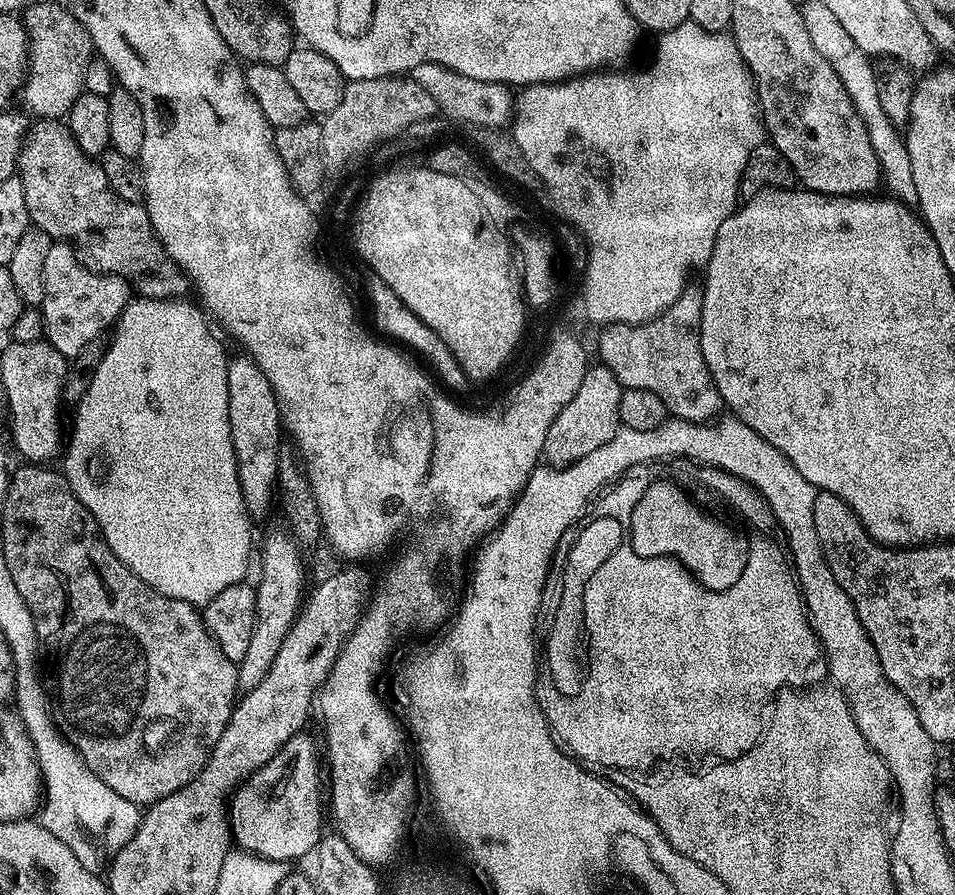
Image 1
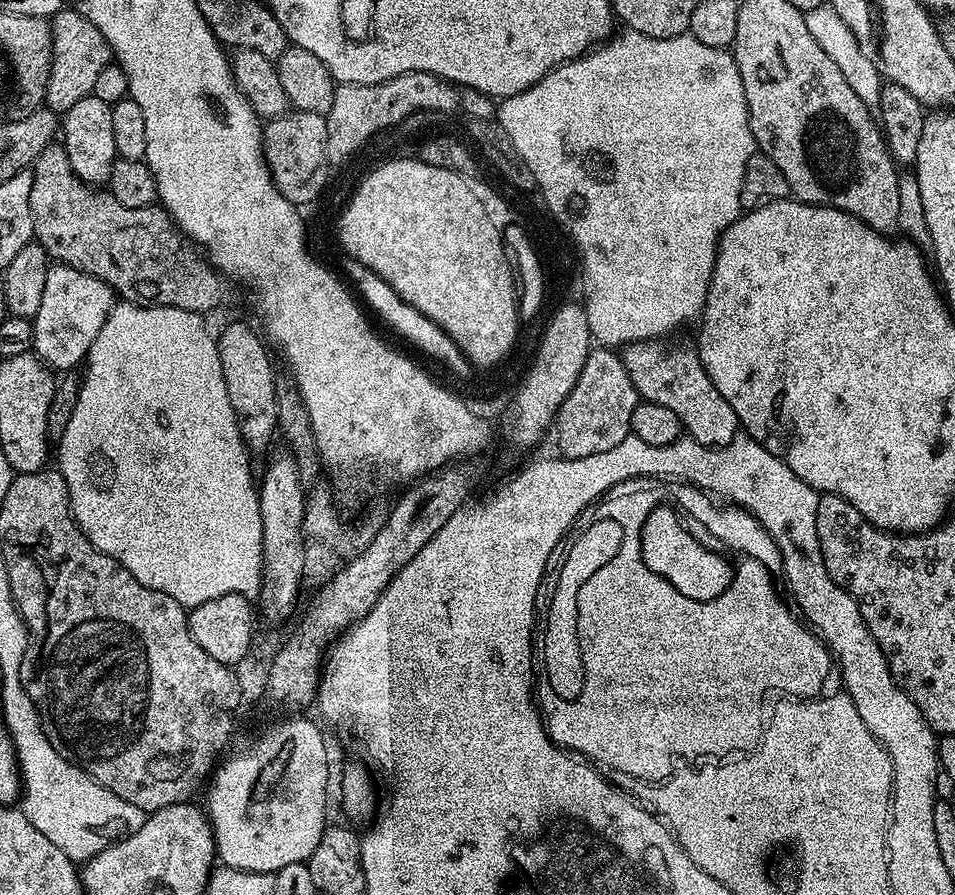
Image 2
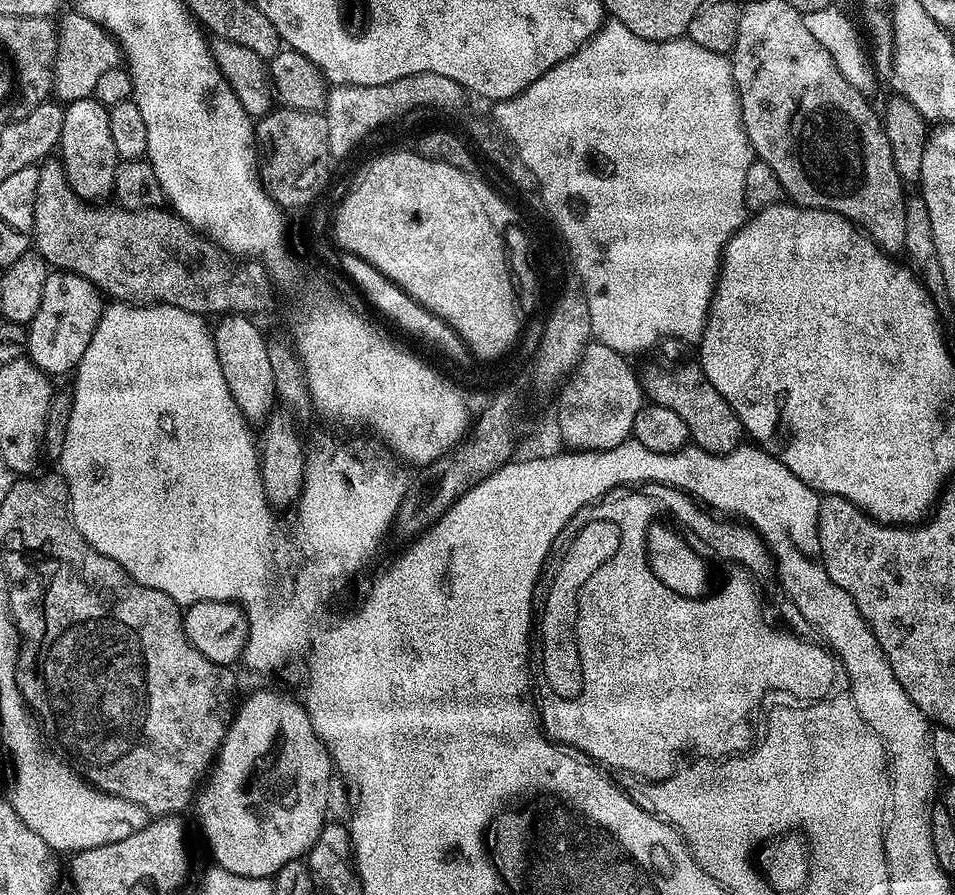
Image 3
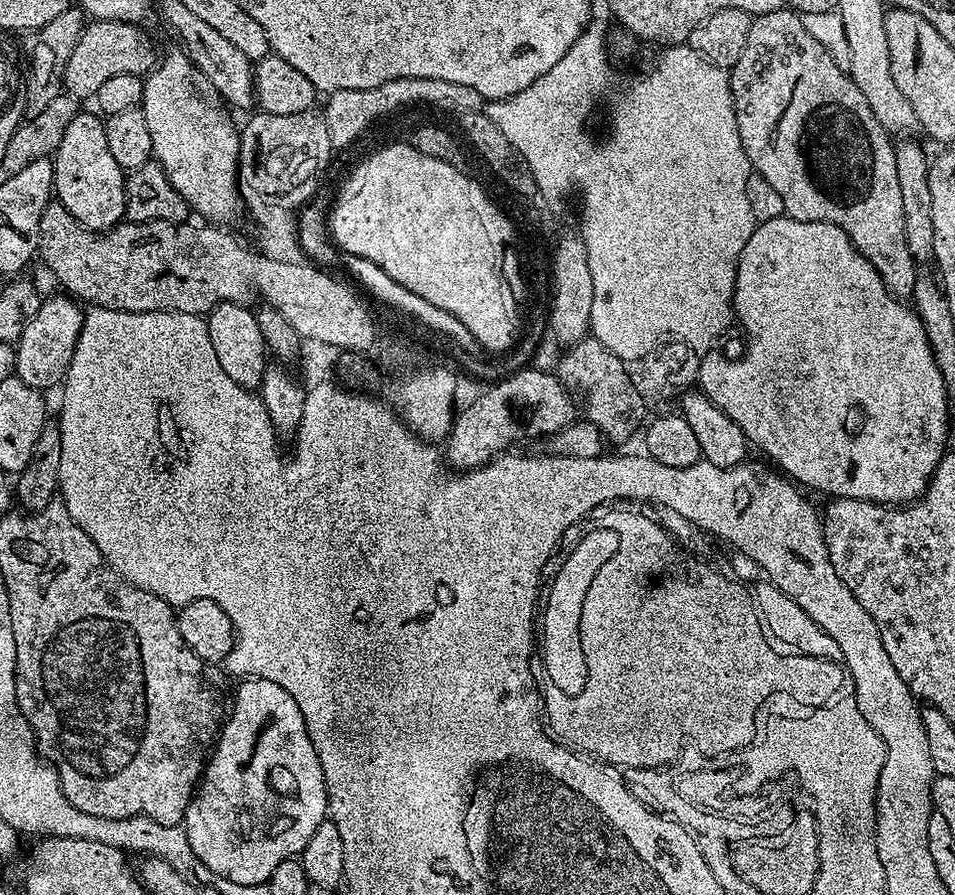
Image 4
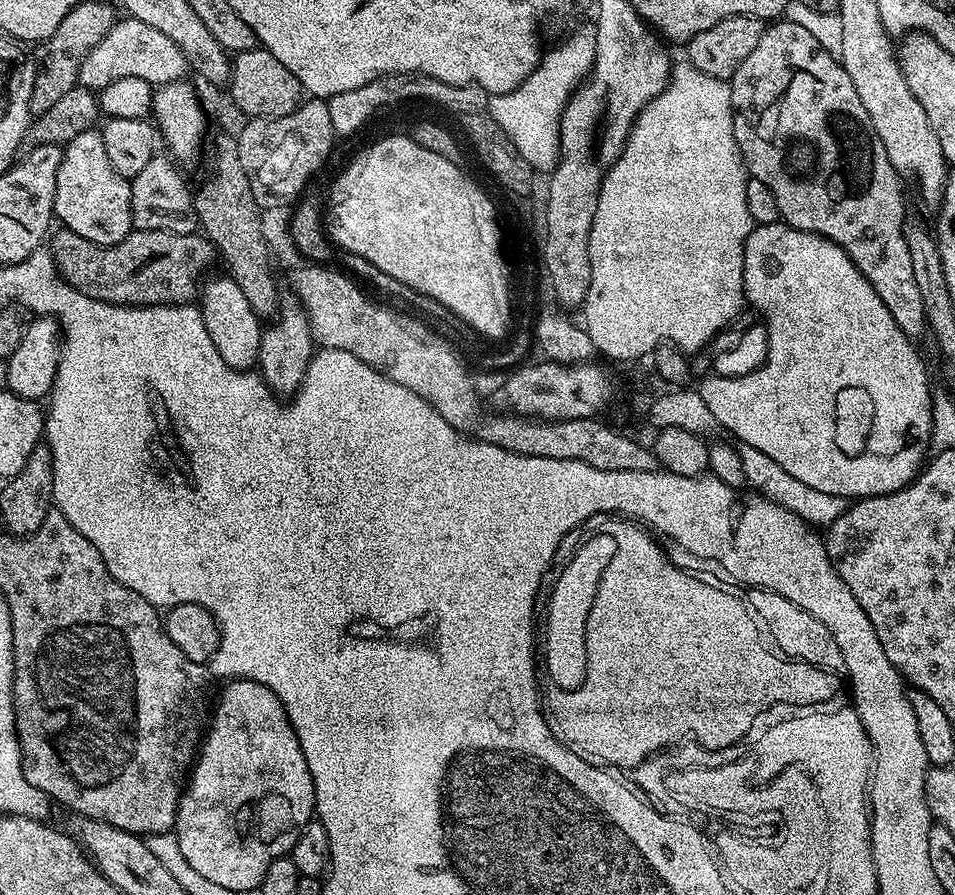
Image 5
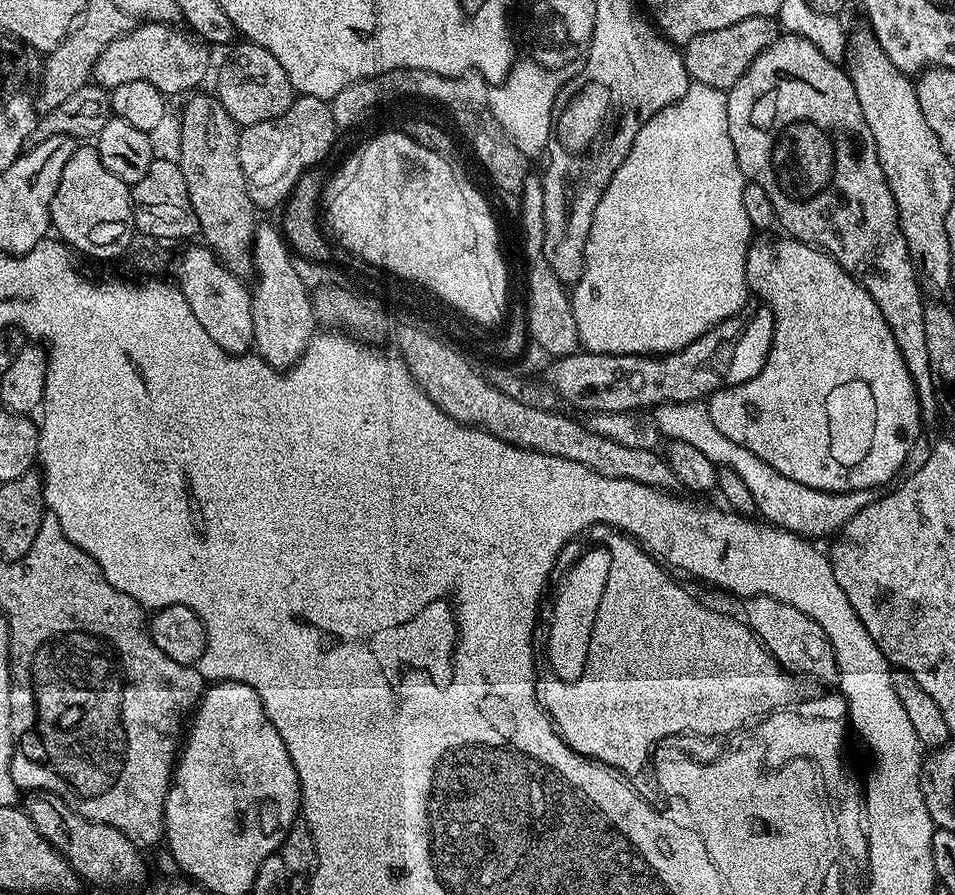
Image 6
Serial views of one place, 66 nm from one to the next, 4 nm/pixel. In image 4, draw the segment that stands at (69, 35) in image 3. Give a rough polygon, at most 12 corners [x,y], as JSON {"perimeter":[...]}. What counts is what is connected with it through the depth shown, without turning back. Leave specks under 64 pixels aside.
{"perimeter":[[121,20],[85,23],[63,91],[95,97],[117,74],[143,77],[158,55]]}

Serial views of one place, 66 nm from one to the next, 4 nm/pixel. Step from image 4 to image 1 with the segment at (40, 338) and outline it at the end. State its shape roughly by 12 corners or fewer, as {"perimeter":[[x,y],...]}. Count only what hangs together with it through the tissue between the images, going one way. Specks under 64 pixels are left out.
{"perimeter":[[66,242],[42,278],[43,339],[65,358],[103,337],[130,299]]}

